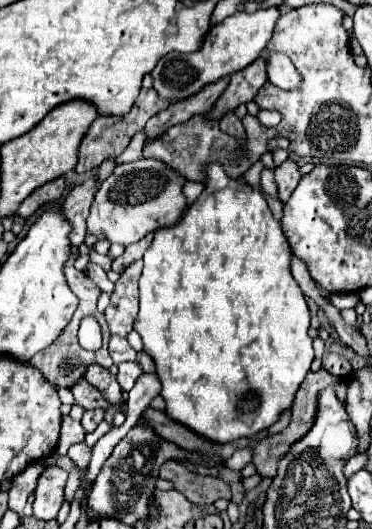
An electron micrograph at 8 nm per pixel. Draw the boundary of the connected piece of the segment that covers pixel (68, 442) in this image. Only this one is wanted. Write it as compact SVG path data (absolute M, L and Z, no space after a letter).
M64 416L62 418L62 432L60 432L60 440L58 440L58 446L56 446L56 452L58 454L66 454L68 448L76 442L82 442L86 436L84 428L80 422L72 420L70 416Z

